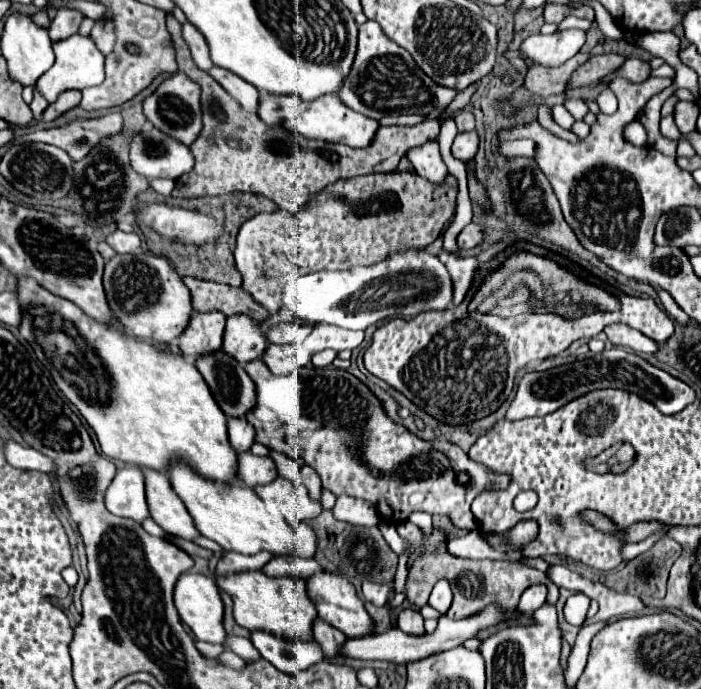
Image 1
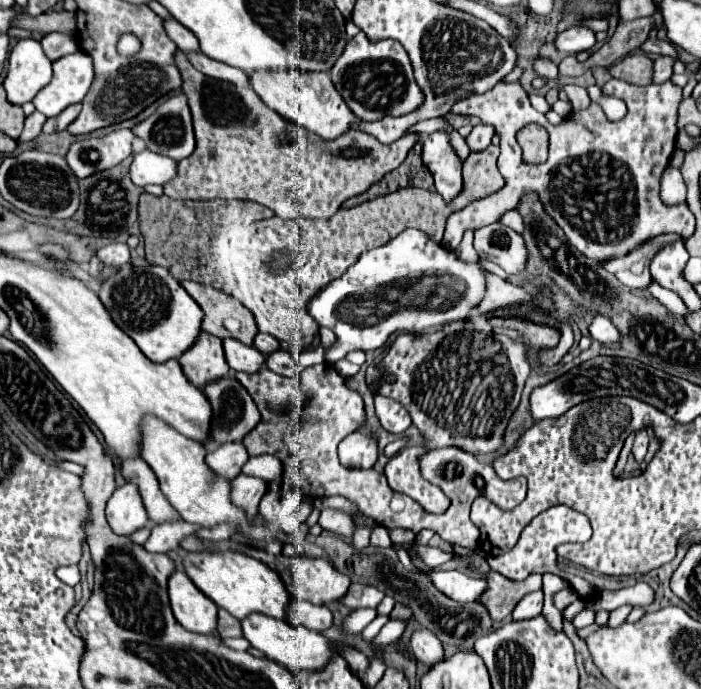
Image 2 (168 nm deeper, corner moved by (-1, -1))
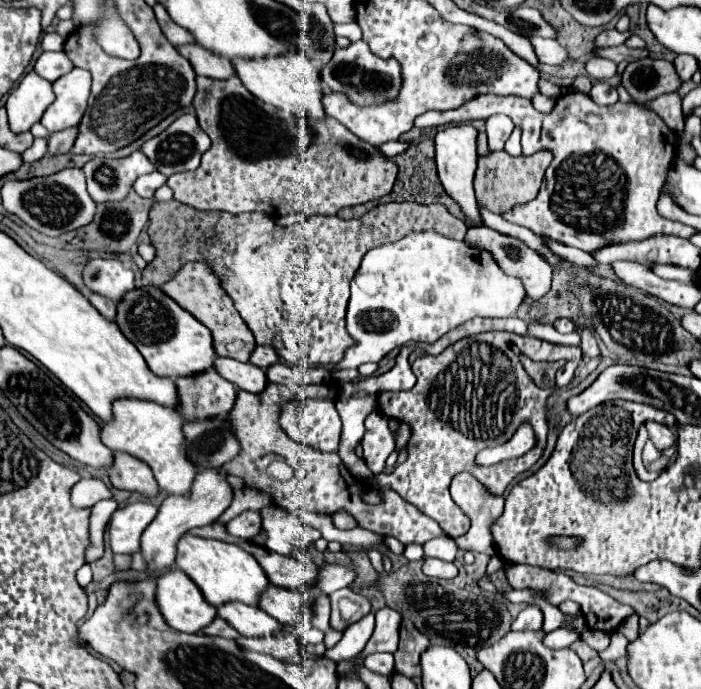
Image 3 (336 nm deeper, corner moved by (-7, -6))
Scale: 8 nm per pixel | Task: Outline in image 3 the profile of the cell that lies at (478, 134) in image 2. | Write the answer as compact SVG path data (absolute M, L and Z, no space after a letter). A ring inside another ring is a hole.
M492 115L486 119L486 133L488 133L488 145L492 151L504 149L504 143L508 141L510 133L514 129L514 123L506 115Z

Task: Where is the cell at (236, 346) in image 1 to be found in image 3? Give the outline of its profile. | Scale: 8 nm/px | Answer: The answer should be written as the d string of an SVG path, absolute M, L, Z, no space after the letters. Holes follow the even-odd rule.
M216 357L214 369L232 385L248 393L262 393L268 383L266 373L260 367L252 367L250 363L236 363L234 359Z

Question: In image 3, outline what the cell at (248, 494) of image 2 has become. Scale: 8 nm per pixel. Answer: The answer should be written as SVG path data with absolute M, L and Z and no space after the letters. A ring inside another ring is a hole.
M246 511L246 513L238 515L236 519L232 519L226 527L228 527L228 533L234 537L254 539L260 533L262 523L260 523L260 515L256 511Z

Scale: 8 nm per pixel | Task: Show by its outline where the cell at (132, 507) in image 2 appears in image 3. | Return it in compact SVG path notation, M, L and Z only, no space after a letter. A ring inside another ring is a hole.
M138 501L116 509L110 521L110 549L112 553L134 555L140 549L140 535L156 517L158 507L146 501Z

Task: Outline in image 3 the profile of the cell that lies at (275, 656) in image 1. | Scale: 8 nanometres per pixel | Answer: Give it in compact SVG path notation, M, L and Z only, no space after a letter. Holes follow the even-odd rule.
M224 603L218 607L218 617L228 621L244 637L264 637L274 635L280 629L280 623L264 613L260 607L246 603Z

